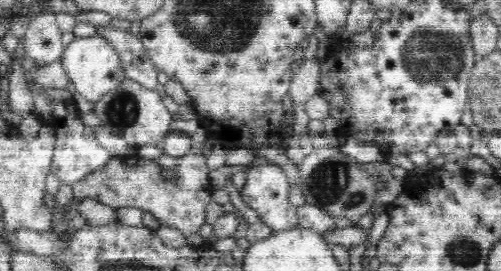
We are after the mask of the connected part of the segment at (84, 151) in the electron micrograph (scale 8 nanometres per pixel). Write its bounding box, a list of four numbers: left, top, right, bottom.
[50,100,112,186]

